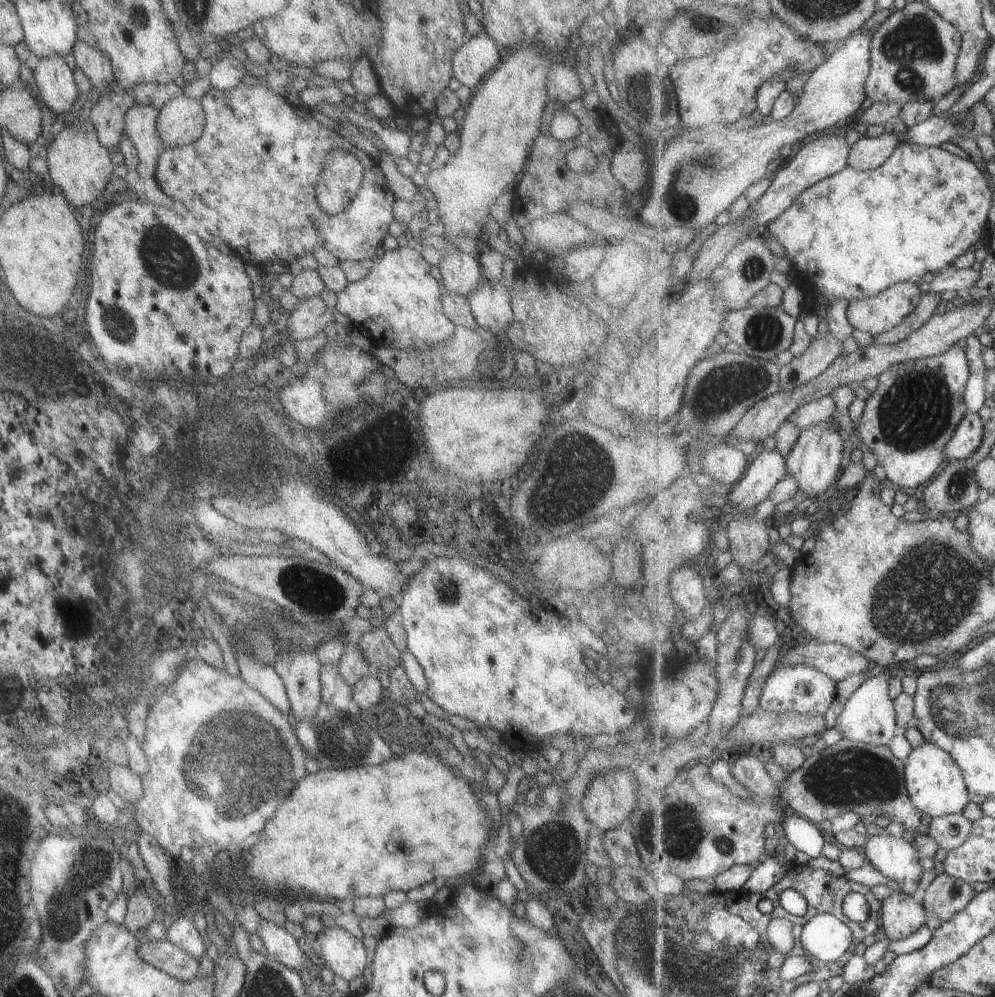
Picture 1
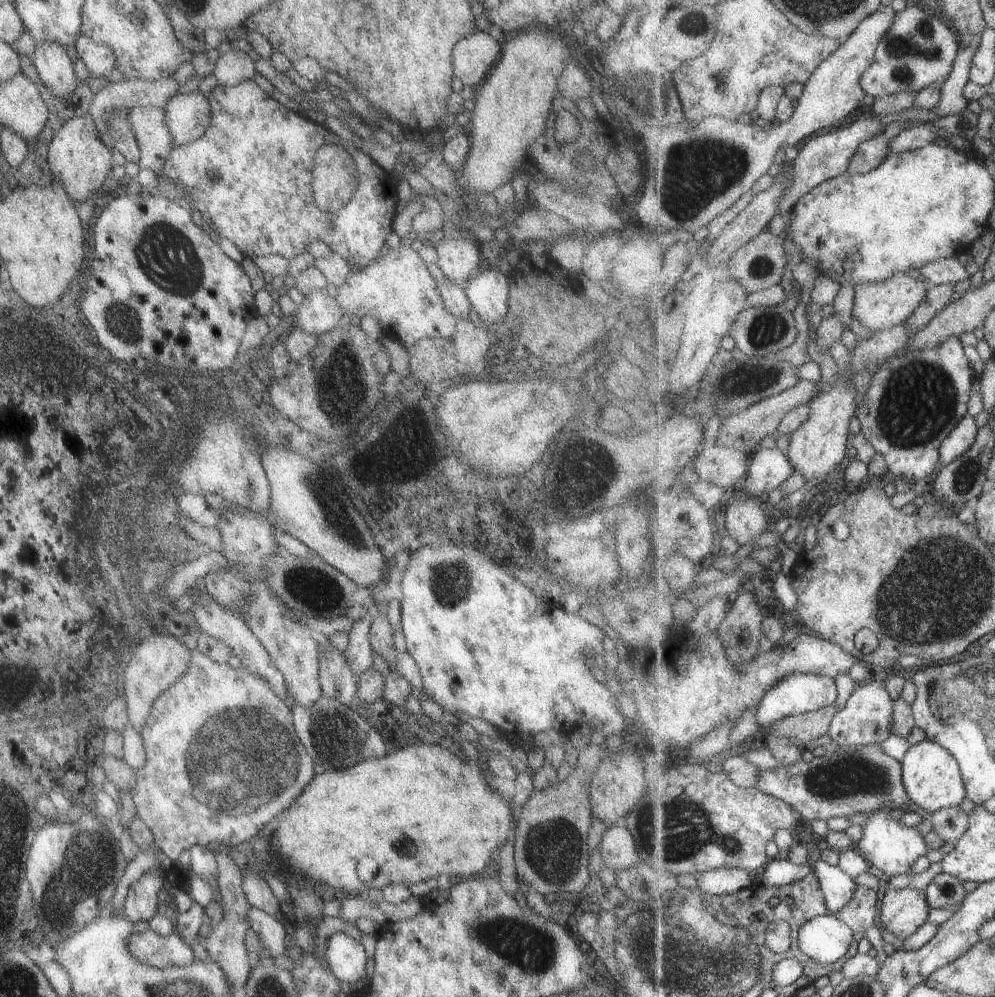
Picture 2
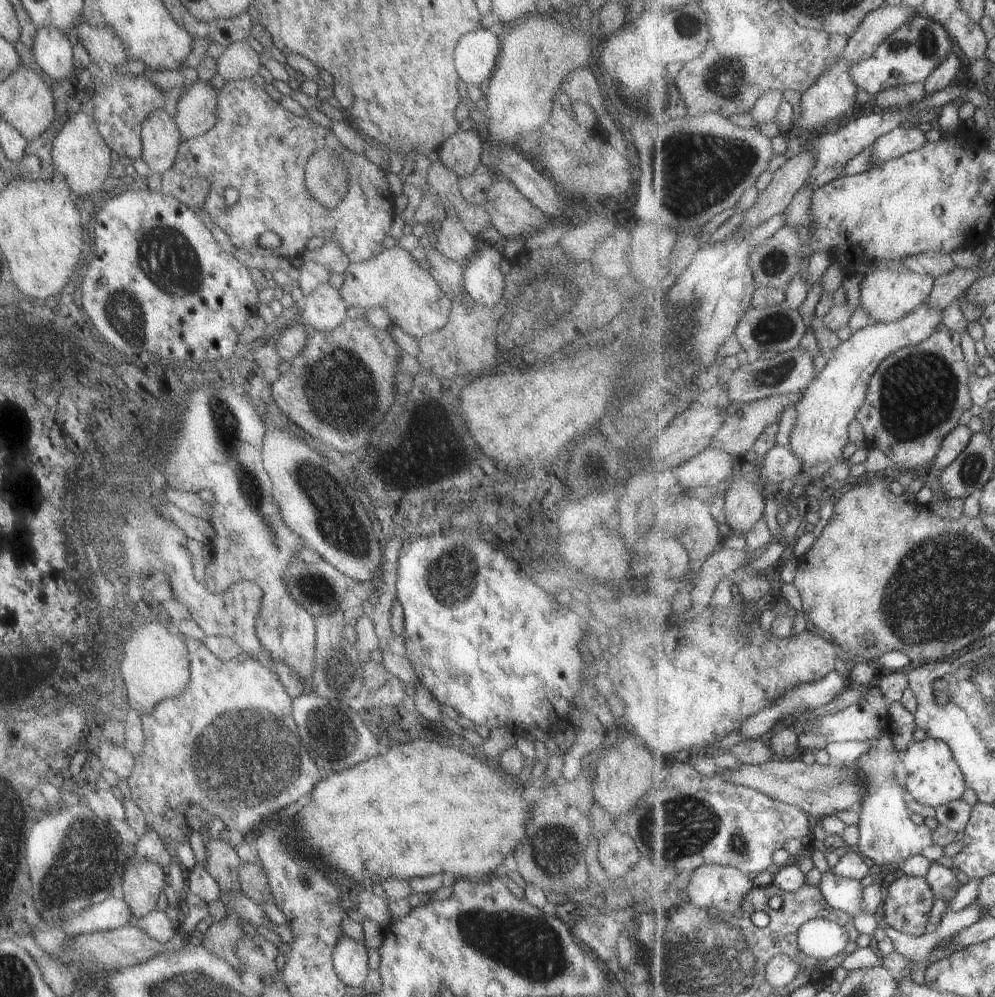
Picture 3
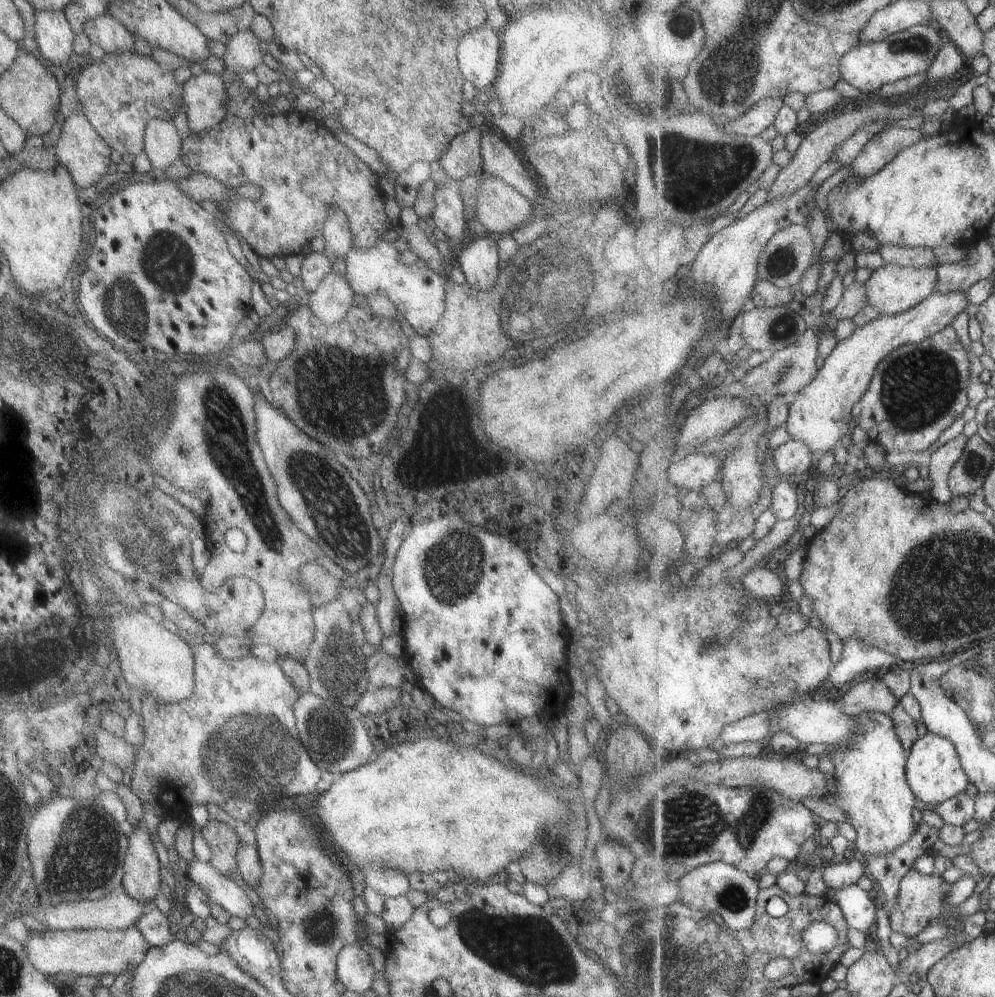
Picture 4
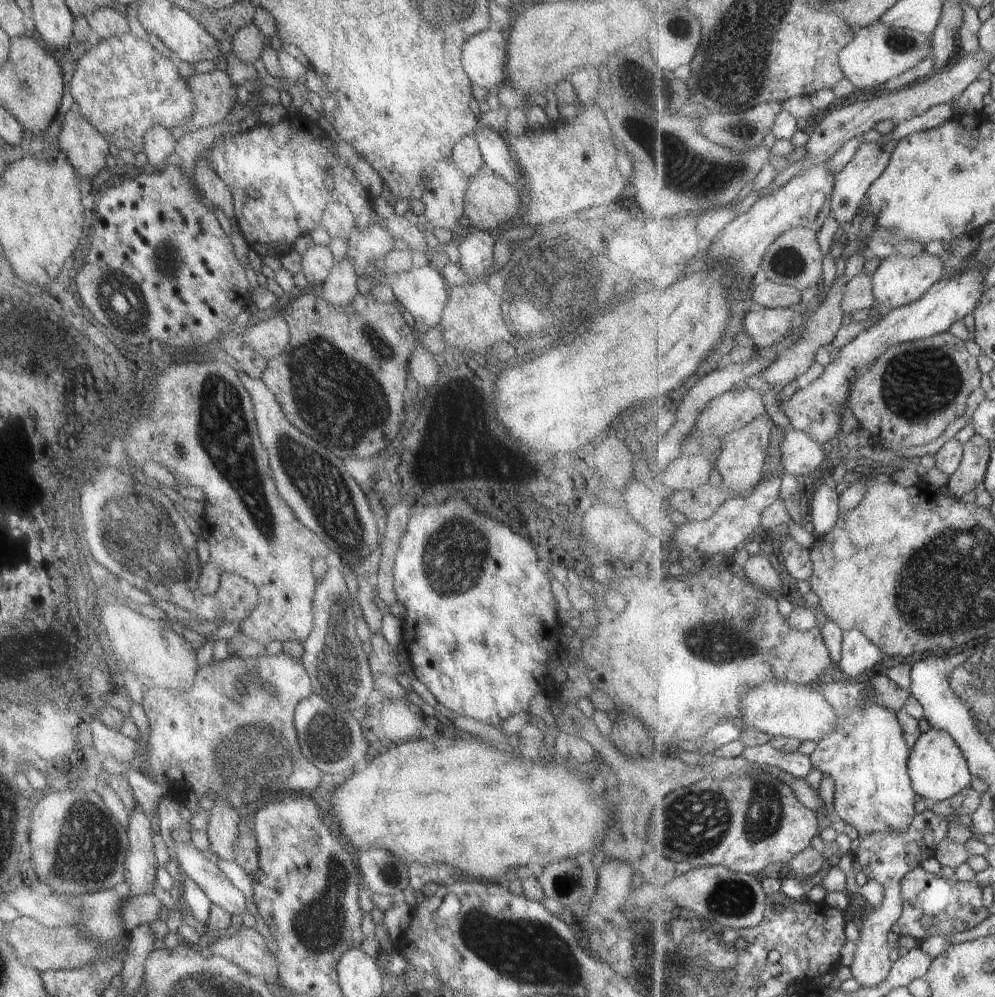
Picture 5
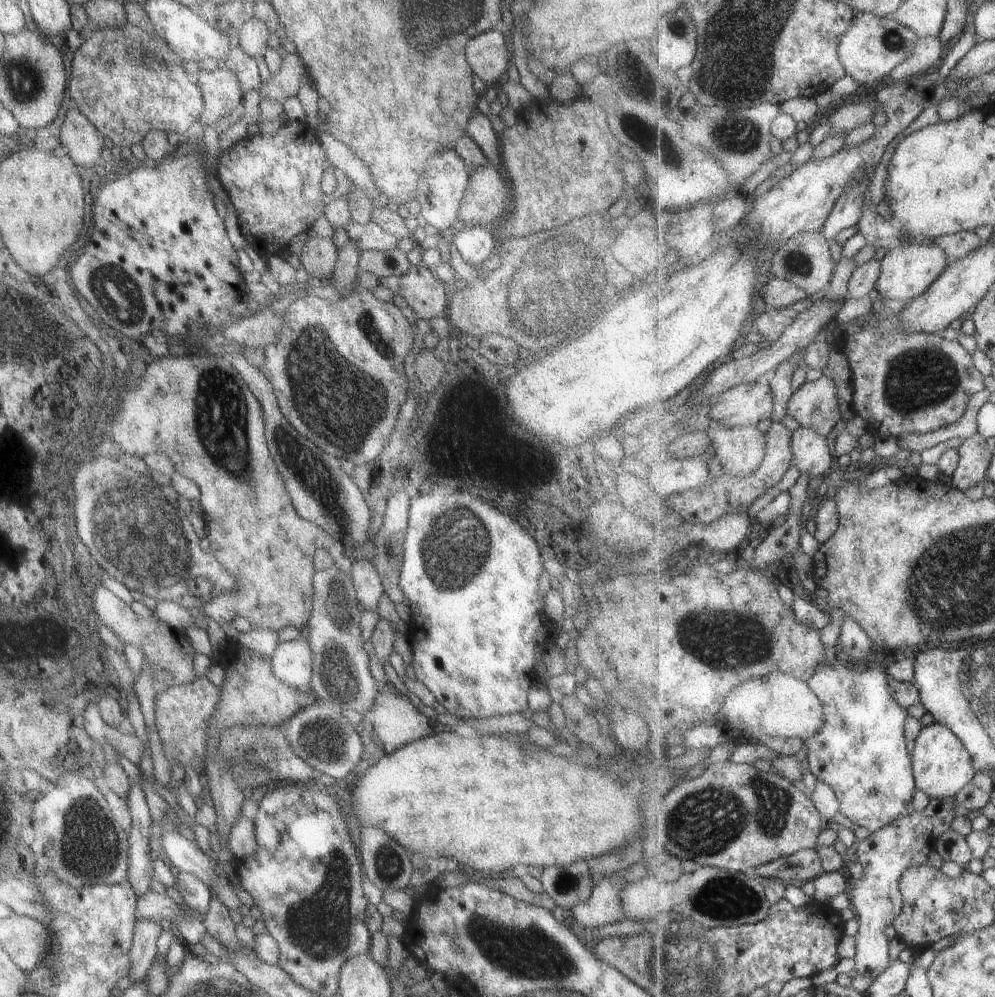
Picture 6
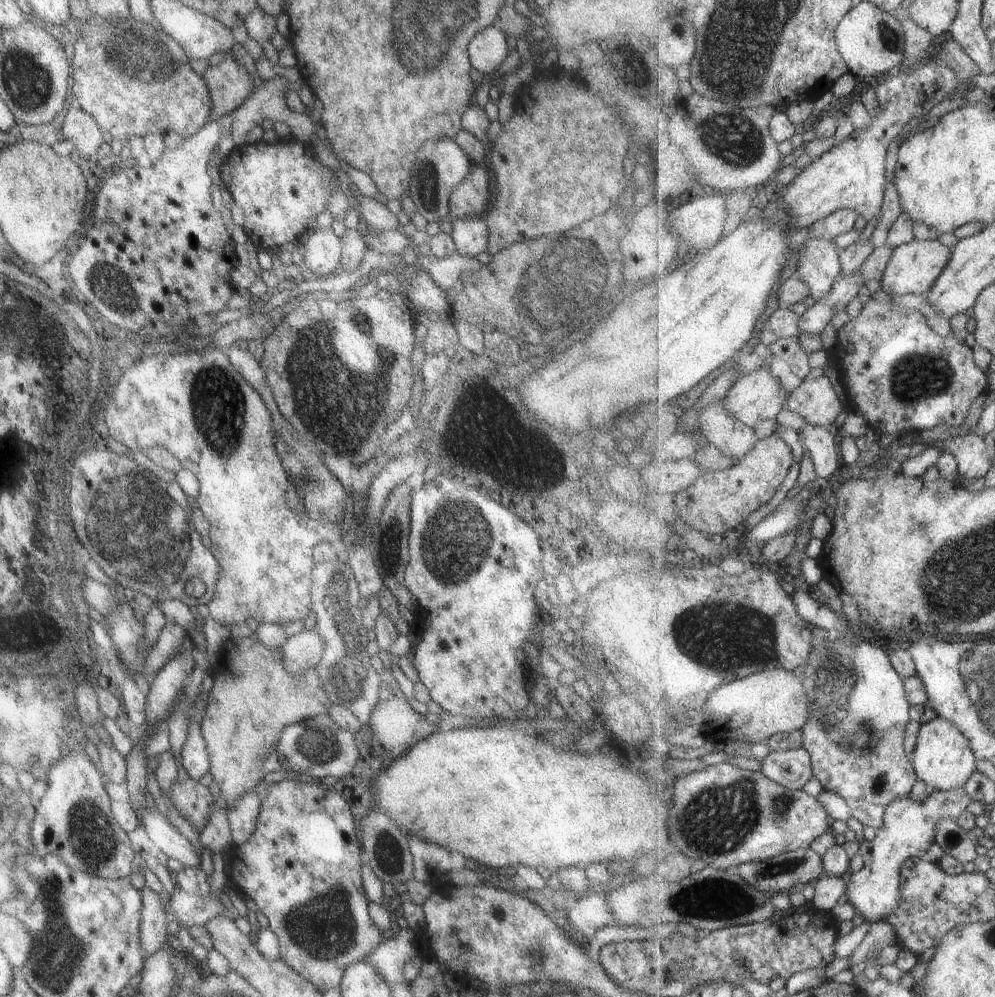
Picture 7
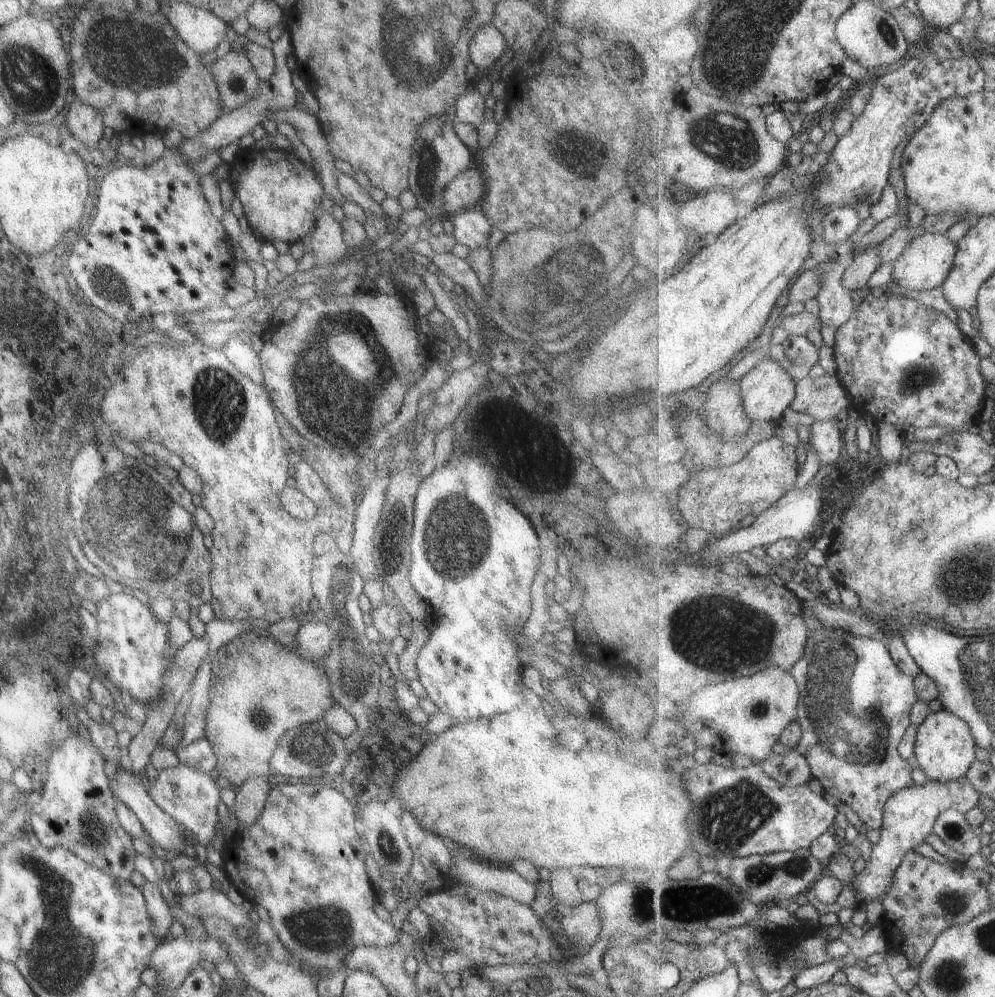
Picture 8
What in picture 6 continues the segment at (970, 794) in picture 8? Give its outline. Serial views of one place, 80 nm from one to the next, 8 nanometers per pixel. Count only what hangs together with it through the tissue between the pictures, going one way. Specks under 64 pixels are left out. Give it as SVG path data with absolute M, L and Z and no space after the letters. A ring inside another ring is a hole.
M956 796L951 799L929 799L923 811L915 811L895 819L893 823L870 834L858 842L856 859L864 867L863 878L851 881L851 905L859 922L857 954L854 961L858 974L872 976L875 980L894 963L889 956L889 940L886 930L903 912L904 898L900 889L903 874L913 865L925 865L937 842L957 818L955 806L959 806Z

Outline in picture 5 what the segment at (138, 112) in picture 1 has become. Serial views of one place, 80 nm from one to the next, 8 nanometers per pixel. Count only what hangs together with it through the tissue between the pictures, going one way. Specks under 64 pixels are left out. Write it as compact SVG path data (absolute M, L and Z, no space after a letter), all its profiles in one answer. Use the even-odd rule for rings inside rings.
M151 125L142 136L142 152L147 158L147 169L159 170L174 151L175 141L164 126Z

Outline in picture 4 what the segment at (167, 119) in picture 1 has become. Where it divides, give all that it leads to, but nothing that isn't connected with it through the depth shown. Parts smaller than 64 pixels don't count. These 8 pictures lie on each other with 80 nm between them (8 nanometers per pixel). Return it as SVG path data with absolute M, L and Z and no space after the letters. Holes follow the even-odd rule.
M201 72L193 76L191 75L181 85L181 109L184 111L187 121L187 133L203 133L204 131L215 127L218 122L221 122L226 111L226 83L221 80L223 79L220 75Z

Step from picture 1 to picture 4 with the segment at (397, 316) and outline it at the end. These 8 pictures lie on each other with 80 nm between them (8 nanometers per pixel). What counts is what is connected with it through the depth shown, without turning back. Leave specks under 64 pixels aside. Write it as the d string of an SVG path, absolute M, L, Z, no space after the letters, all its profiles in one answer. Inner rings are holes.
M380 239L368 249L357 249L352 244L347 251L344 279L352 290L353 297L357 294L367 296L376 290L385 293L392 306L397 309L398 316L414 330L419 338L435 326L443 312L444 281L438 274L429 268L417 268L415 263L403 264L400 252L392 244Z

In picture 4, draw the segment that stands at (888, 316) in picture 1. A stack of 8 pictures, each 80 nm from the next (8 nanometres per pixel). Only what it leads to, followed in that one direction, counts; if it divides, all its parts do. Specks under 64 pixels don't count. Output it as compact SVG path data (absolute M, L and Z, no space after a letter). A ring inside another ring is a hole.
M897 263L886 264L883 268L873 271L865 282L868 304L875 308L880 315L893 316L907 312L921 304L937 290L938 280L938 268L935 267L918 269Z

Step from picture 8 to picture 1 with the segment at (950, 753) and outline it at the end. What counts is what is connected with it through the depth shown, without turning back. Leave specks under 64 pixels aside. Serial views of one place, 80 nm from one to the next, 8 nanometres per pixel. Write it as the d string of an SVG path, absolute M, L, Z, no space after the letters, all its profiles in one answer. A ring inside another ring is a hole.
M924 742L911 752L905 766L906 790L915 807L931 818L963 814L971 801L961 766L943 748Z

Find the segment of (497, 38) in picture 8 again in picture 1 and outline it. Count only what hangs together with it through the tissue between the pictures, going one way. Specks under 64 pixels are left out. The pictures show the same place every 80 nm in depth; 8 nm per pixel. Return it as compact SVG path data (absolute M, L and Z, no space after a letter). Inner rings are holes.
M487 32L471 35L451 54L452 78L473 92L497 65L501 53Z

